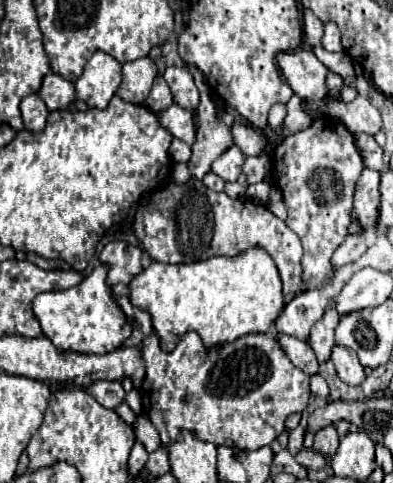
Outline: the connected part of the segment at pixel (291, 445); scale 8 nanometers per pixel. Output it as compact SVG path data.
M303 411L301 414L301 420L298 427L290 432L288 437L288 450L295 456L299 450L303 447L304 436L306 428L308 425L309 413L308 411Z

